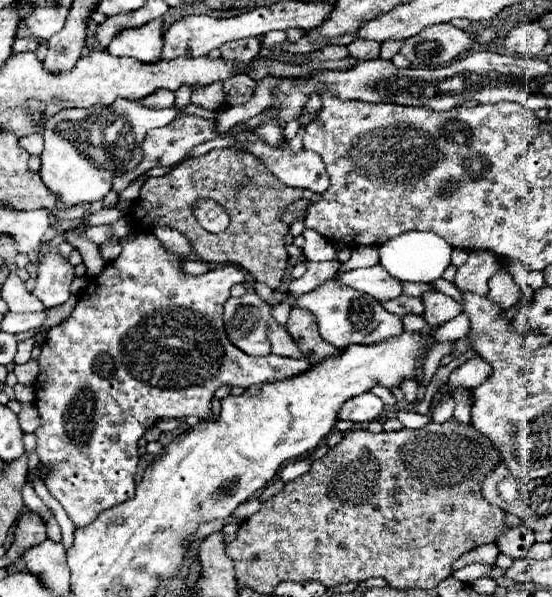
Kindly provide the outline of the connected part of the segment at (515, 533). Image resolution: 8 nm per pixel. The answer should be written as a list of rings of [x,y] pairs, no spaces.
[[[521,522],[517,526],[505,526],[505,530],[499,534],[495,544],[501,554],[507,554],[511,558],[523,558],[527,556],[533,542],[535,542],[535,534],[531,526]]]

